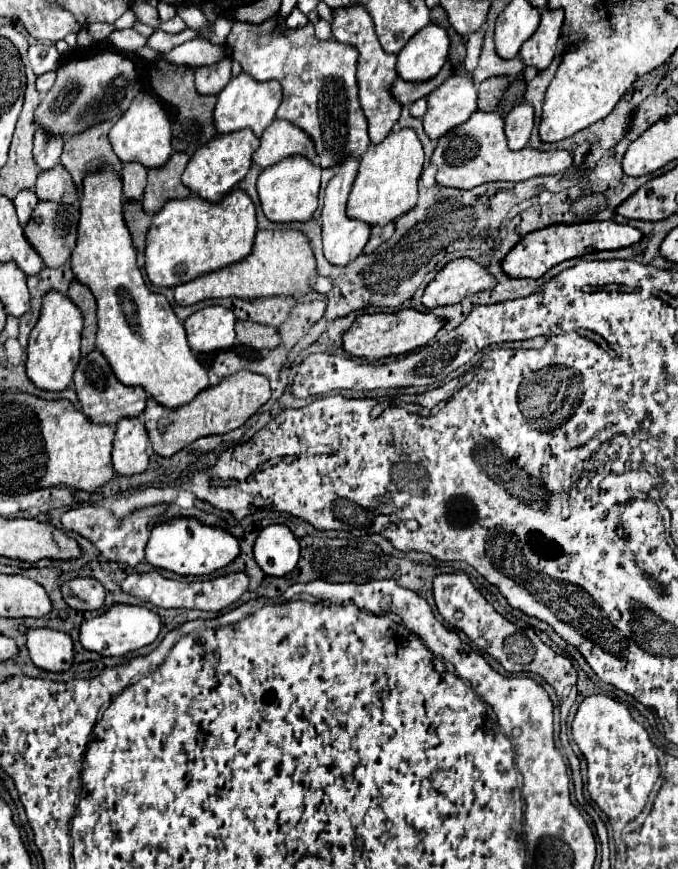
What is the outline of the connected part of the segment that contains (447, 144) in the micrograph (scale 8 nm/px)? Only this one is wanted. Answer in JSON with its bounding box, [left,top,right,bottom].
[431,111,573,189]

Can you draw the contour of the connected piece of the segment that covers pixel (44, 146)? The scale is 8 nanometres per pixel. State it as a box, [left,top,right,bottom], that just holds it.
[33,127,65,171]

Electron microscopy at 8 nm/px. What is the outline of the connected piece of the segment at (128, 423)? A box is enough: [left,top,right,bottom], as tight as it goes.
[113,417,149,475]

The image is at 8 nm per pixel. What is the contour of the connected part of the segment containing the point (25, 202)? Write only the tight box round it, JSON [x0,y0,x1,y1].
[13,189,39,225]

